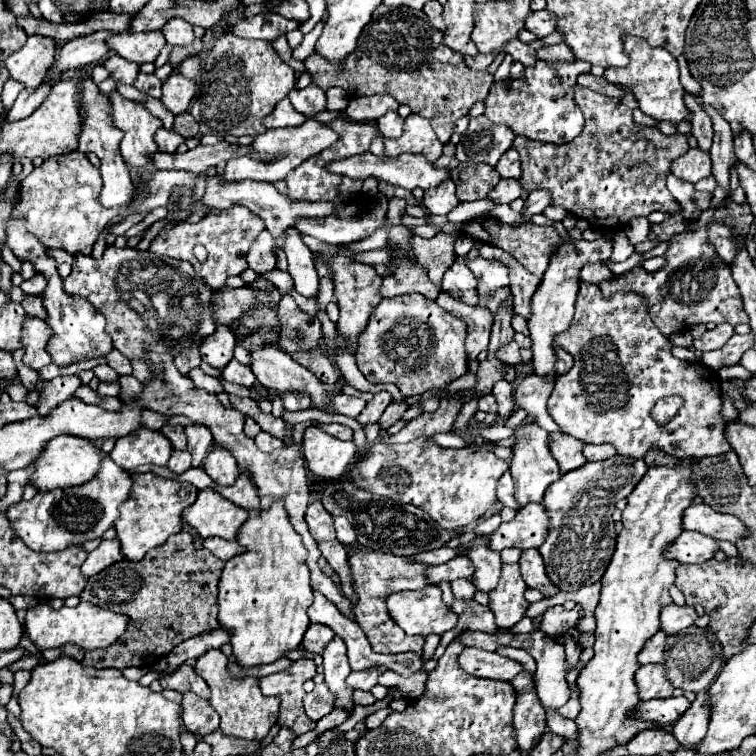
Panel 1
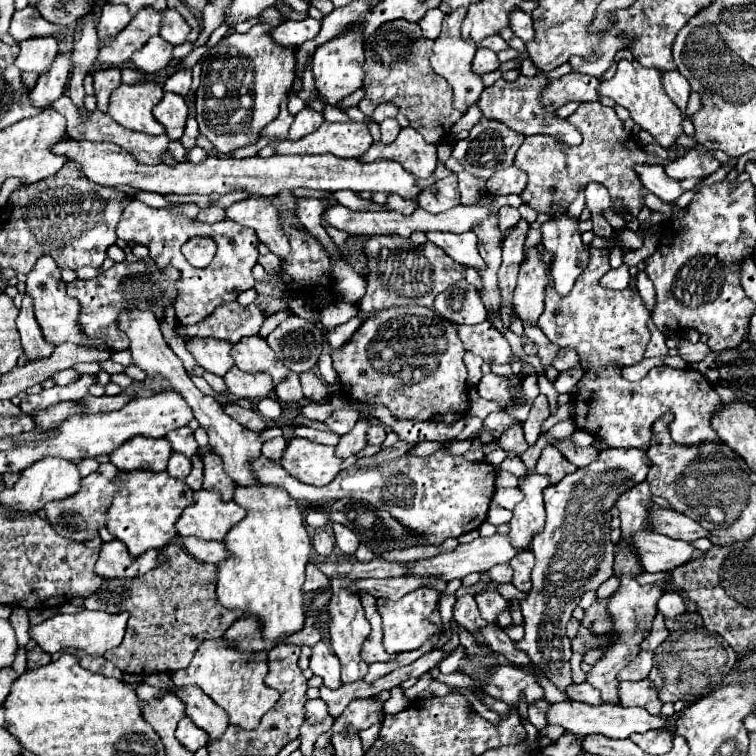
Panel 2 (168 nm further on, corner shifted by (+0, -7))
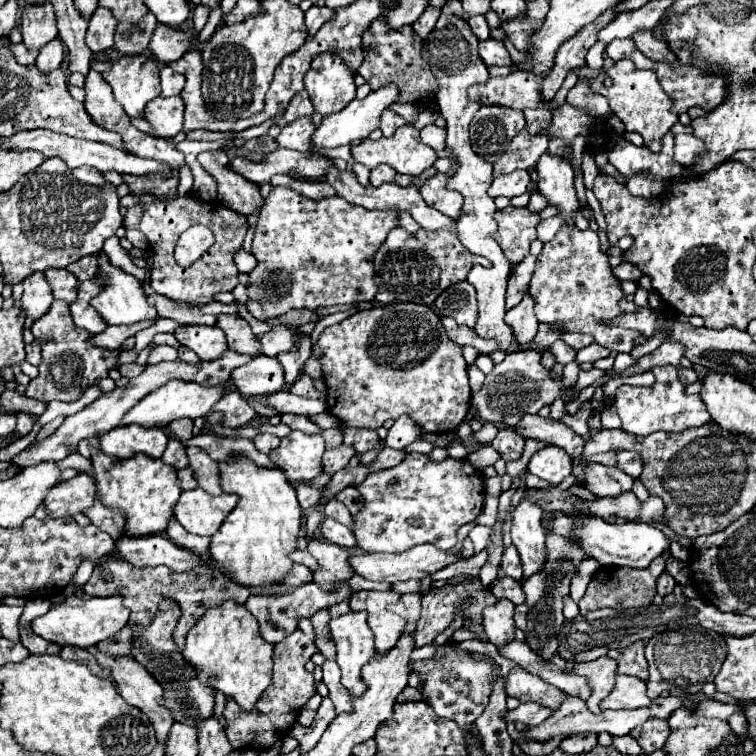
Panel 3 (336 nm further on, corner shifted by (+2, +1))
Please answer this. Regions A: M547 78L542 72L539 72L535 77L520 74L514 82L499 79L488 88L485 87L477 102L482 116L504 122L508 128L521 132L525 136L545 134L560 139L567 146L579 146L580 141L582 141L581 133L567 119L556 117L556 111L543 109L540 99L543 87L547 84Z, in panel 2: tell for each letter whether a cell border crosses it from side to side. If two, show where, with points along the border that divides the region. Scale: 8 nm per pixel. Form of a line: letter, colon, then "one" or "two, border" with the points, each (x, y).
A: one

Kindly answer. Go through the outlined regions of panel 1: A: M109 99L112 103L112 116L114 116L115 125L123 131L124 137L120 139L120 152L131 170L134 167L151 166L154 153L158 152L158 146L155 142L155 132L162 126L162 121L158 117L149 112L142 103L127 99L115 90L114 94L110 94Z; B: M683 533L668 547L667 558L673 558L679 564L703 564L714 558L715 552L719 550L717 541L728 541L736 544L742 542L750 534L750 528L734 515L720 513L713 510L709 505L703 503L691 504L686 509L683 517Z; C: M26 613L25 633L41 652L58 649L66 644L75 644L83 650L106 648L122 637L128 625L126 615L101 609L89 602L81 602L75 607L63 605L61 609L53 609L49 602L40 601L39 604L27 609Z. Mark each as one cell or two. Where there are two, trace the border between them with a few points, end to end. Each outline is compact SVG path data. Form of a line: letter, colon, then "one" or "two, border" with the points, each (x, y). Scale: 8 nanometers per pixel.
A: one
B: two, border (684, 530), (696, 530), (709, 534), (718, 540)
C: one

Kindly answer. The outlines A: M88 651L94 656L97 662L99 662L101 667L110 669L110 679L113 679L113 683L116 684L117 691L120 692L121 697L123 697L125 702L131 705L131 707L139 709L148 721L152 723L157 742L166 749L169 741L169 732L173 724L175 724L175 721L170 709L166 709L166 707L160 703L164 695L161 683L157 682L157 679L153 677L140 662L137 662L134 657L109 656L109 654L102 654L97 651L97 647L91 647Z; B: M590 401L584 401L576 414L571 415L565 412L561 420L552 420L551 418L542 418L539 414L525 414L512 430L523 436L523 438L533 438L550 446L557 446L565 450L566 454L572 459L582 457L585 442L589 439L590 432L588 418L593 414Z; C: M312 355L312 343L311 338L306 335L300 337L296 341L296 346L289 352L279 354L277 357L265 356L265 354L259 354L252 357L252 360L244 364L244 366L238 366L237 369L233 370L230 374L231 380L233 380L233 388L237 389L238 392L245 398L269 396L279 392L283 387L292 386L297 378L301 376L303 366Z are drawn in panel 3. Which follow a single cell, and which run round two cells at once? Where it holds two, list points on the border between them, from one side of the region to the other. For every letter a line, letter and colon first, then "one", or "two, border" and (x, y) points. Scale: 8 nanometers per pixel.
A: one
B: two, border (559, 421), (570, 427), (585, 441)
C: two, border (276, 357), (282, 367), (283, 378), (286, 382)

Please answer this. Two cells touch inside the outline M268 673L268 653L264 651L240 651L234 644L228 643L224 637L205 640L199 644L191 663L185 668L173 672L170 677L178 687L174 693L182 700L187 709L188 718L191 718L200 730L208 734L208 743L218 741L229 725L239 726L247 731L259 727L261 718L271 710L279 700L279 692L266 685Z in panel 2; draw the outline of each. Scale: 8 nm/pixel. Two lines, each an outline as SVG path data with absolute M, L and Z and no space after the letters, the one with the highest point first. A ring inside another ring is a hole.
M224 637L205 640L199 644L191 663L173 672L170 677L180 688L195 686L227 712L229 724L247 731L259 727L261 718L279 700L279 692L266 685L268 653L264 651L240 651Z
M184 686L174 693L184 702L188 718L208 734L208 743L218 741L227 731L230 725L227 712L212 702L202 690L195 686Z

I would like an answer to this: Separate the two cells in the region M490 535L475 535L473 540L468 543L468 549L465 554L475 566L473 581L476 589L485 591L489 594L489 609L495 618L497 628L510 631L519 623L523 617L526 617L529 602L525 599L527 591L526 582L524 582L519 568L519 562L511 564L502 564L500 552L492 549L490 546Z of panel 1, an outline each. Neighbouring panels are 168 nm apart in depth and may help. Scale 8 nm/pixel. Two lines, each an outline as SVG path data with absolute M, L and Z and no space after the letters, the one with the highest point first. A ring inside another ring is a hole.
M475 535L468 543L465 554L475 566L473 581L476 589L489 592L495 589L500 577L500 567L502 560L500 552L490 546L490 535Z
M519 562L502 564L500 577L495 589L489 592L489 609L495 618L497 628L510 631L526 617L529 602L525 599L527 591L519 568Z

